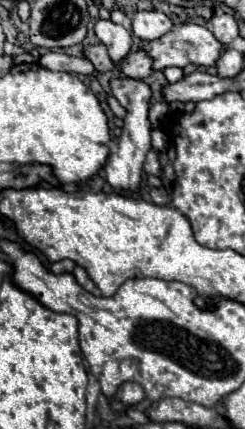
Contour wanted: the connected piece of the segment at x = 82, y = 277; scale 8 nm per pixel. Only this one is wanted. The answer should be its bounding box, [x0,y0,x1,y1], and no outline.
[74,267,100,295]

